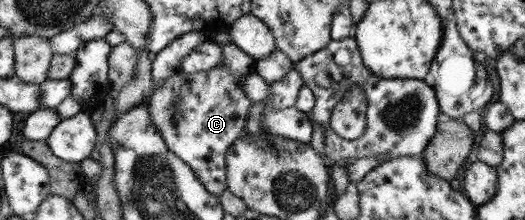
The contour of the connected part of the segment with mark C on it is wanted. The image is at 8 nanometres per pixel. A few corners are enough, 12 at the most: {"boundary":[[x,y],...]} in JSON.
{"boundary":[[223,42],[217,69],[177,71],[152,123],[216,196],[253,101],[257,61]]}

